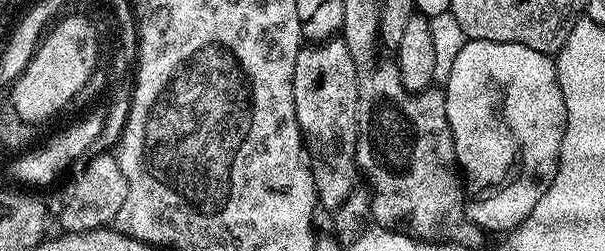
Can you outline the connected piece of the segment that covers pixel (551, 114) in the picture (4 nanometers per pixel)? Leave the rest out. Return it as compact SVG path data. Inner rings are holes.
M467 40L460 50L460 55L456 58L456 63L452 66L452 74L448 74L448 78L444 81L444 91L446 93L446 109L448 110L448 126L452 130L458 167L464 177L464 191L468 197L466 201L466 217L486 234L490 234L490 232L506 234L513 229L519 228L524 222L524 218L528 218L528 214L532 214L532 210L536 207L536 202L540 202L540 198L544 198L548 186L552 186L552 182L556 178L558 155L560 154L560 146L566 129L564 94L560 94L557 63L547 53L528 50L528 46L509 44L508 42Z

